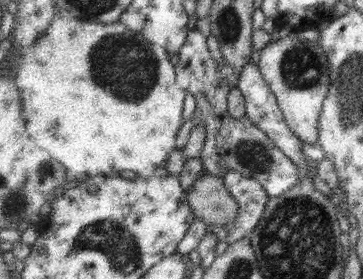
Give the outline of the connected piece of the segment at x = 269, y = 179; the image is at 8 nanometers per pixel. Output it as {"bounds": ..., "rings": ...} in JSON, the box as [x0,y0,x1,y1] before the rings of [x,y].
{"bounds":[174,27,302,197],"rings":[[[195,27],[191,28],[174,63],[176,82],[189,95],[193,95],[195,100],[192,123],[194,126],[202,123],[205,128],[205,142],[199,153],[199,160],[196,161],[209,176],[222,178],[231,169],[259,183],[268,197],[285,193],[302,178],[298,168],[283,155],[281,150],[273,146],[271,140],[258,127],[247,121],[246,117],[231,117],[227,113],[228,89],[222,83],[215,60],[207,51],[206,45],[209,42],[211,42],[210,37],[203,36]]]}

